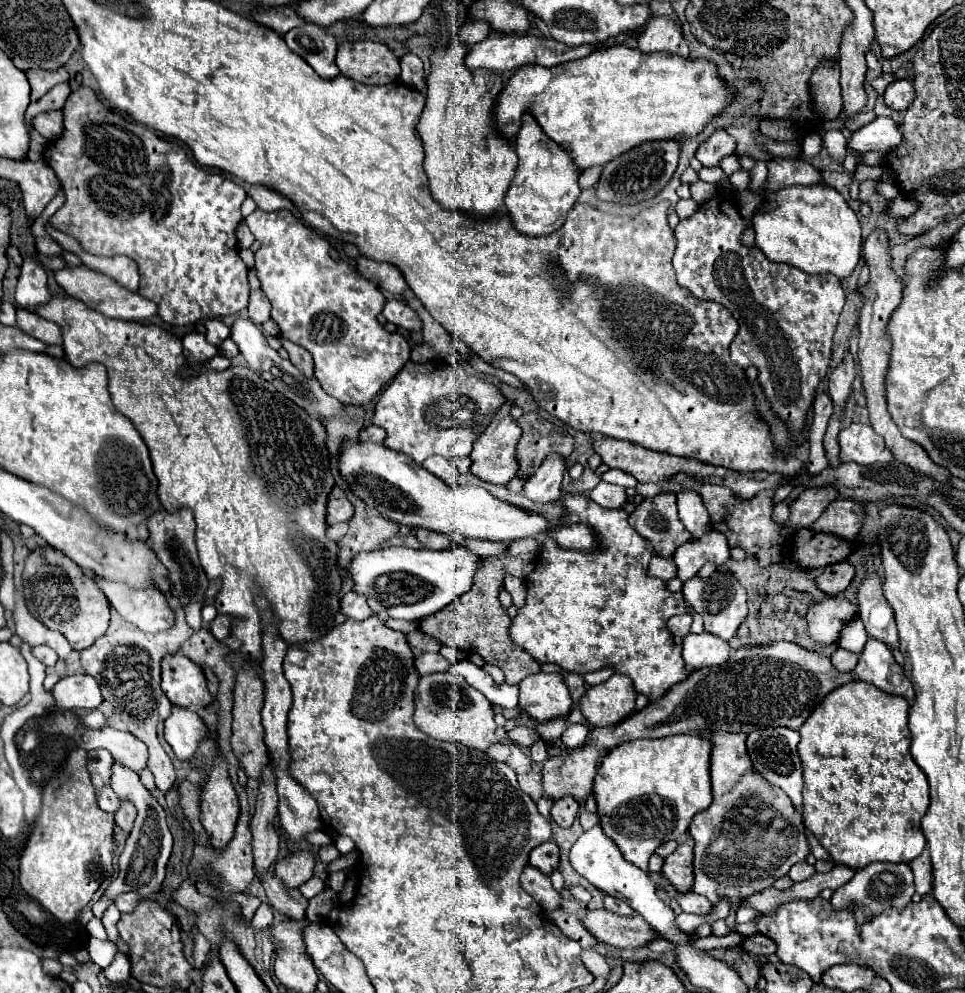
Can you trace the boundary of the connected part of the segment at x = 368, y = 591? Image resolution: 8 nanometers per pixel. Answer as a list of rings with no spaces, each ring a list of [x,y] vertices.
[[[453,535],[456,543],[452,549],[428,551],[408,547],[382,547],[376,551],[358,553],[348,565],[348,579],[354,583],[354,591],[364,595],[370,609],[378,615],[384,613],[392,619],[418,621],[436,613],[458,595],[472,587],[472,573],[480,565],[478,555],[464,549],[464,540]]]

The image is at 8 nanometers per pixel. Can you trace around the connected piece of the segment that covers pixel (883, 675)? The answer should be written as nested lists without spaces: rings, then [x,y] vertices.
[[[868,639],[864,645],[864,651],[860,655],[860,661],[854,669],[854,675],[866,683],[876,685],[878,689],[892,693],[892,695],[902,695],[906,699],[914,699],[912,683],[906,677],[902,679],[900,685],[892,685],[890,677],[894,673],[902,673],[902,669],[894,661],[890,649],[878,639]]]

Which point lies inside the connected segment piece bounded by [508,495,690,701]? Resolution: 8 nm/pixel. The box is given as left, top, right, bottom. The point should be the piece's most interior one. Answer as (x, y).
(584, 611)

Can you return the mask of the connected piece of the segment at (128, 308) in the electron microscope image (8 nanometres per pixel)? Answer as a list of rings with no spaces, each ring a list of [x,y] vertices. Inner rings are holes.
[[[78,265],[78,267],[64,267],[54,271],[54,279],[56,283],[74,299],[82,301],[84,305],[88,305],[90,309],[106,315],[106,317],[118,317],[118,319],[148,319],[152,315],[156,315],[156,305],[152,305],[152,301],[140,297],[138,293],[132,293],[124,287],[120,287],[116,281],[112,281],[110,277],[96,273],[92,269],[88,269],[86,265]]]

